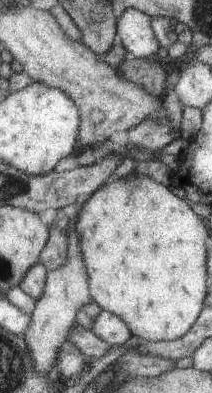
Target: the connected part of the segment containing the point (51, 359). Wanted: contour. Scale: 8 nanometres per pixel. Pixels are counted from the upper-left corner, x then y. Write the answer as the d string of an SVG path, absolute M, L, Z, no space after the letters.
M84 204L76 206L76 212L70 216L66 262L56 270L48 270L48 284L44 286L44 294L36 304L34 322L26 334L26 342L30 344L30 350L32 350L32 356L36 360L36 368L40 374L56 372L58 350L64 342L68 342L68 330L74 324L78 324L78 320L76 320L78 310L82 310L82 306L86 306L86 304L94 304L94 300L90 296L90 272L86 268L82 238L78 234L78 218L80 218L82 210L84 210Z

